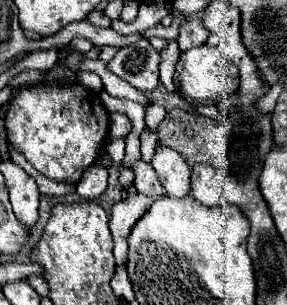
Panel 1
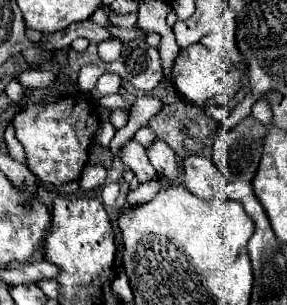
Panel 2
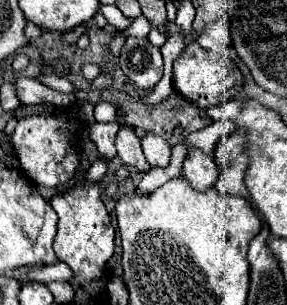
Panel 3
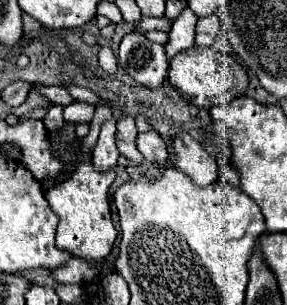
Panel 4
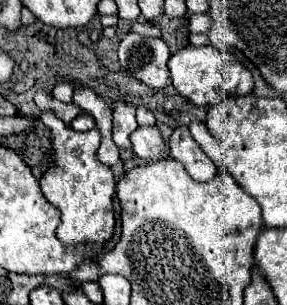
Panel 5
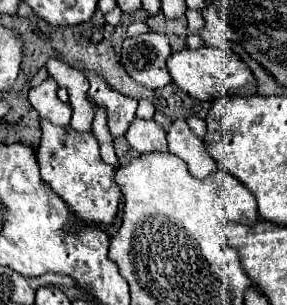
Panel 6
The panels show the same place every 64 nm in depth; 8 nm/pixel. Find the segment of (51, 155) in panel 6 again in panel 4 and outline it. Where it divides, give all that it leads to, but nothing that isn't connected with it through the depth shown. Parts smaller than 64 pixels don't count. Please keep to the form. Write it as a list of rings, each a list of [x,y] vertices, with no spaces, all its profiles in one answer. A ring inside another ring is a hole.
[[[108,102],[96,104],[94,122],[90,126],[90,134],[82,140],[78,164],[72,170],[72,178],[64,178],[62,182],[58,182],[54,188],[50,188],[46,192],[46,200],[48,200],[50,208],[60,218],[58,232],[56,232],[56,248],[72,254],[74,258],[84,258],[84,260],[90,260],[94,264],[102,262],[110,254],[114,240],[116,240],[116,228],[112,224],[110,204],[108,204],[108,188],[114,182],[116,172],[113,169],[108,170],[108,172],[96,172],[92,168],[92,162],[90,162],[90,152],[98,140],[100,126],[108,118],[110,118]],[[52,106],[50,112],[48,112],[46,118],[44,118],[44,124],[46,124],[46,128],[50,128],[50,130],[60,128],[60,126],[64,124],[64,118],[62,118],[62,106]]]

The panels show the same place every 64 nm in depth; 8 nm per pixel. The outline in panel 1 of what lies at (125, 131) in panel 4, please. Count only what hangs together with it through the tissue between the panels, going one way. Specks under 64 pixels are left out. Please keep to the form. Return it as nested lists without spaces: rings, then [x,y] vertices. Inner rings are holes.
[[[144,160],[136,162],[134,174],[136,174],[134,186],[136,186],[136,190],[140,194],[152,196],[152,198],[164,196],[164,188],[162,188],[162,184],[160,184],[160,180],[158,180],[158,176],[156,176],[156,172],[154,172],[154,168],[150,164],[146,164]]]

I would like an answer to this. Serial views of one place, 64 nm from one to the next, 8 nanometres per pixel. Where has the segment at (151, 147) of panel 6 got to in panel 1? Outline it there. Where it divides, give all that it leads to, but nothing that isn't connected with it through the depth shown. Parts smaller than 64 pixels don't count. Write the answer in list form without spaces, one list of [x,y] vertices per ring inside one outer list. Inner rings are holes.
[[[158,146],[156,154],[152,158],[152,166],[166,188],[166,194],[172,198],[184,198],[190,196],[190,174],[192,168],[186,164],[184,156],[174,152],[168,146]]]

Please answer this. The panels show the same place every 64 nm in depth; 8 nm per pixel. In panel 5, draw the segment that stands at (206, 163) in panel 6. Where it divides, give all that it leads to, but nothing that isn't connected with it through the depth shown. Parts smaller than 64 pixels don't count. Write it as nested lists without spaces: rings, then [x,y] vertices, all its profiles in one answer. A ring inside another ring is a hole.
[[[176,128],[176,132],[172,132],[170,150],[172,150],[172,158],[182,162],[186,172],[196,182],[208,182],[216,176],[218,170],[216,170],[214,162],[196,144],[196,140],[190,136],[188,128]]]

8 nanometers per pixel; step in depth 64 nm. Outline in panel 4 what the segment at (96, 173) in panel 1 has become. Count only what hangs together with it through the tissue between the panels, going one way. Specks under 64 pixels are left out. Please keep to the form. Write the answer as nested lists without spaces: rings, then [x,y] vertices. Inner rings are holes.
[[[110,118],[100,126],[100,136],[98,136],[98,142],[94,146],[92,164],[98,172],[106,172],[106,170],[116,166],[120,152],[114,144],[114,134],[116,134],[116,120]]]

